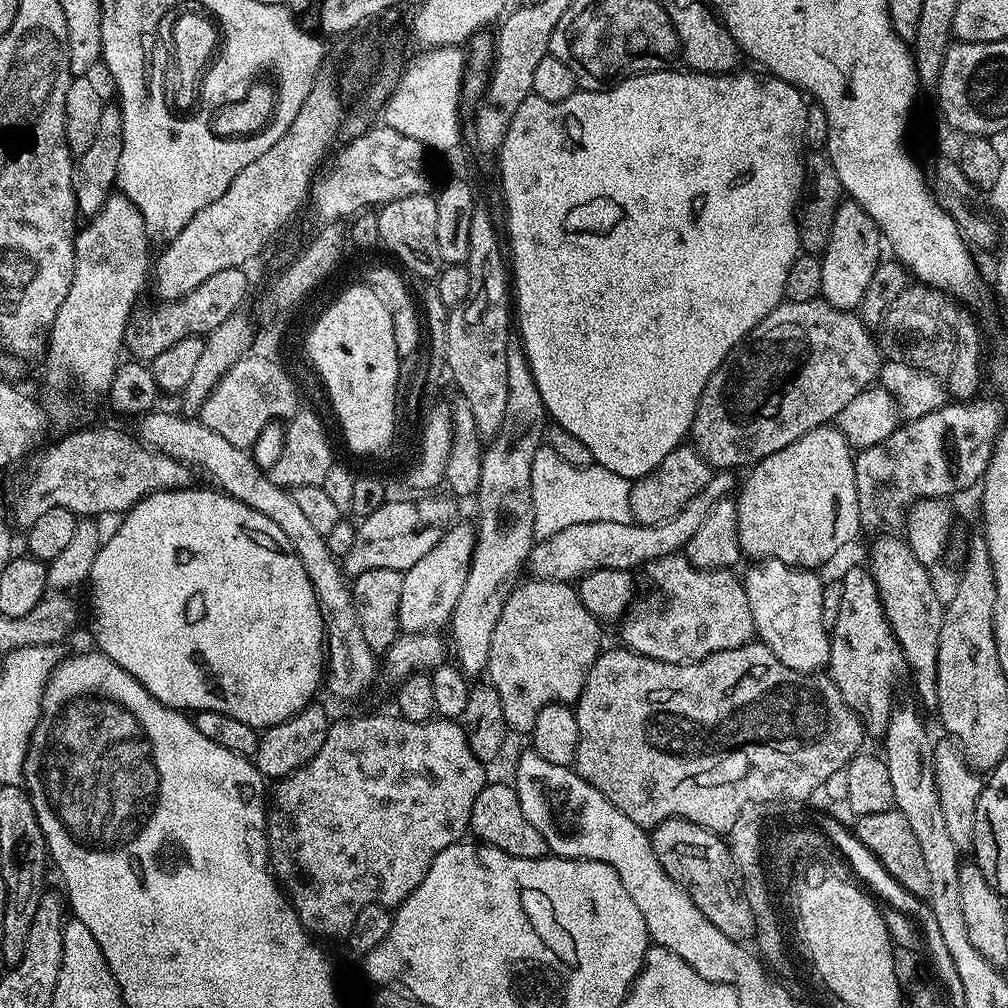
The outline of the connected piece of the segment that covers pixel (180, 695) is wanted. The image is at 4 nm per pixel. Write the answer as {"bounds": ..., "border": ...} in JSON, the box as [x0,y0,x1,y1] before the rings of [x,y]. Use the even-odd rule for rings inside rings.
{"bounds":[90,486,326,730],"border":[[[189,486],[175,492],[156,492],[152,496],[147,496],[146,499],[138,501],[138,503],[132,508],[129,508],[127,512],[123,513],[124,521],[122,522],[122,526],[118,526],[114,538],[110,538],[110,542],[106,542],[106,546],[102,546],[98,550],[98,554],[94,558],[94,566],[92,567],[90,585],[92,584],[92,612],[96,615],[92,620],[92,628],[96,631],[95,647],[103,652],[104,655],[110,657],[119,668],[126,670],[126,674],[133,676],[155,700],[162,702],[166,706],[181,710],[195,710],[196,712],[201,712],[202,710],[218,710],[218,714],[230,714],[230,718],[238,718],[238,722],[246,722],[246,726],[250,726],[251,728],[257,730],[272,728],[275,724],[286,722],[291,716],[296,716],[303,708],[307,708],[309,704],[313,703],[315,696],[312,695],[314,695],[319,688],[322,688],[322,681],[326,676],[324,623],[320,617],[316,595],[310,586],[310,582],[306,578],[306,570],[302,570],[302,562],[297,560],[294,550],[288,545],[287,536],[281,533],[280,528],[277,527],[276,524],[266,520],[264,514],[258,514],[250,506],[238,502],[232,496],[224,495],[223,491],[213,490],[211,487],[208,488],[195,488],[195,486]]]}

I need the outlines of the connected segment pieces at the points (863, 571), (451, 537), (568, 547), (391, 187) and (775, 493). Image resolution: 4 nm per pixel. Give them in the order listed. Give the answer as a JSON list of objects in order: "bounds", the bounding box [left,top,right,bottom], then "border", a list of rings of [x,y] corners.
[{"bounds":[827,567,906,734],"border":[[[867,567],[848,568],[844,572],[844,580],[841,579],[838,585],[841,588],[841,606],[838,611],[838,620],[830,632],[832,649],[827,662],[827,667],[832,668],[830,679],[836,683],[836,688],[842,694],[844,701],[848,703],[849,708],[860,717],[863,727],[869,733],[872,731],[882,734],[888,729],[888,718],[894,712],[892,695],[896,692],[896,683],[899,682],[900,675],[905,675],[906,672],[904,654],[896,642],[896,636],[884,613],[871,571]]]},{"bounds":[398,523,476,634],"border":[[[453,523],[440,537],[440,541],[428,554],[418,558],[414,566],[403,571],[402,598],[398,602],[398,618],[400,627],[405,633],[420,634],[425,630],[436,630],[439,624],[447,625],[452,618],[452,611],[458,602],[458,594],[462,594],[462,586],[466,586],[466,574],[472,561],[472,548],[476,544],[476,533],[473,525]]]},{"bounds":[526,470,733,582],"border":[[[720,470],[713,475],[705,491],[699,492],[691,502],[682,509],[672,520],[667,520],[661,524],[623,524],[622,522],[586,522],[578,526],[570,526],[550,538],[533,543],[532,552],[528,556],[526,563],[527,571],[537,580],[562,580],[565,582],[576,582],[588,575],[589,572],[599,568],[622,568],[625,570],[636,570],[636,567],[647,565],[653,560],[658,560],[662,556],[671,556],[679,553],[687,544],[690,538],[702,526],[706,514],[712,509],[715,501],[723,500],[729,495],[732,488],[733,473],[728,470]]]},{"bounds":[314,127,427,222],"border":[[[369,127],[361,136],[353,137],[333,162],[332,169],[321,180],[319,177],[314,200],[316,196],[316,208],[325,216],[325,221],[340,222],[343,216],[355,217],[365,206],[383,206],[427,189],[424,144],[406,138],[406,134],[398,134],[393,128],[379,127]]]},{"bounds":[734,426,862,570],"border":[[[836,426],[810,430],[801,440],[790,442],[790,446],[782,446],[782,450],[774,450],[774,454],[751,465],[749,472],[752,473],[745,478],[740,497],[734,500],[741,553],[745,557],[780,560],[805,570],[816,570],[819,564],[830,563],[843,544],[850,543],[862,532],[858,490],[854,482],[855,465],[854,449]]]}]

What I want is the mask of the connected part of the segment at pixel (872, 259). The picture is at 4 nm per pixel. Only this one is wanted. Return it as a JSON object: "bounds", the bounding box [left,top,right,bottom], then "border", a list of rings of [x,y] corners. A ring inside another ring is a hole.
{"bounds":[820,199,882,312],"border":[[[845,199],[838,214],[834,214],[830,242],[824,248],[820,262],[822,266],[820,296],[827,304],[841,308],[844,312],[859,309],[866,294],[866,286],[870,286],[870,278],[874,278],[874,270],[882,259],[880,244],[882,245],[882,233],[877,228],[874,218],[870,218],[870,214],[866,214],[863,206],[857,204],[855,200]]]}

